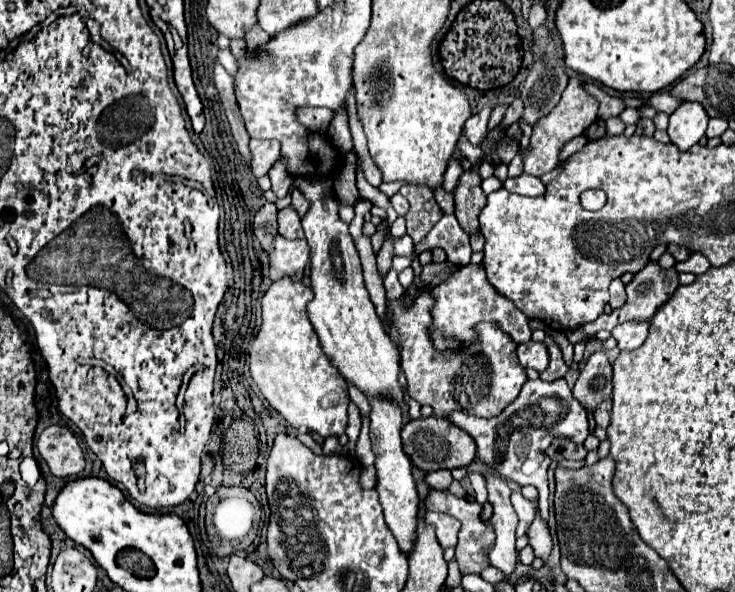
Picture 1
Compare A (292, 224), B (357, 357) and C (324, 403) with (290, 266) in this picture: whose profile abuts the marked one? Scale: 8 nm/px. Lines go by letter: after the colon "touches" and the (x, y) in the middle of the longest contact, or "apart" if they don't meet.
A: touches (288, 238)
B: touches (308, 249)
C: touches (287, 277)

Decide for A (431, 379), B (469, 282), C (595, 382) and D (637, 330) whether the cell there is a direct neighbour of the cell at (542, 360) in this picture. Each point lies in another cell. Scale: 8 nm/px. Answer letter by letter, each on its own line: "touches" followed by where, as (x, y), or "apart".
A: touches (518, 358)
B: touches (524, 342)
C: apart
D: apart

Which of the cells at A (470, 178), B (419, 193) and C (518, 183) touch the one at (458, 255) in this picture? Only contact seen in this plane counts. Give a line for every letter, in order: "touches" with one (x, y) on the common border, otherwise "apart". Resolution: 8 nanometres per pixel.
A: touches (459, 225)
B: touches (430, 229)
C: apart

